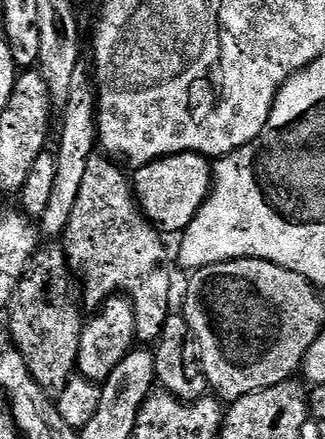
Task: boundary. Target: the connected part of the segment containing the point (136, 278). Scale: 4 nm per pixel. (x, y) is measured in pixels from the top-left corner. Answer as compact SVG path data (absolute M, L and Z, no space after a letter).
M94 154L90 162L86 162L86 178L82 178L82 190L78 190L70 222L62 237L62 247L68 256L68 267L82 285L83 303L89 309L92 307L92 310L96 310L112 296L123 294L128 297L136 312L136 340L141 345L152 346L159 341L164 323L170 315L168 299L172 296L172 272L168 269L168 252L164 249L165 237L141 212L140 205L136 203L133 181L129 177L127 180L120 173L119 166L121 167L115 159L104 154Z

